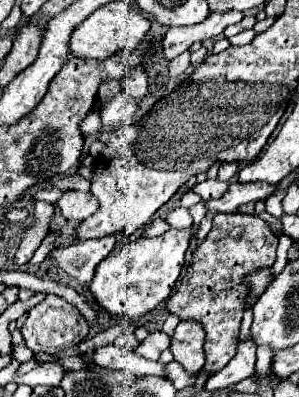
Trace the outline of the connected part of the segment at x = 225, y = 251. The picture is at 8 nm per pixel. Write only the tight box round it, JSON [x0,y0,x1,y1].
[166,214,278,374]

